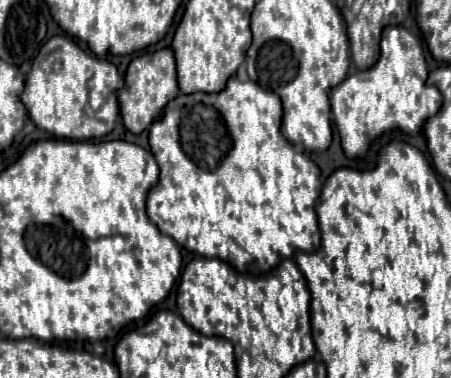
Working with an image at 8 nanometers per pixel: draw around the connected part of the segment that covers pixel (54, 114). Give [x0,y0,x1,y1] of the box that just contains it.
[21,35,125,141]

